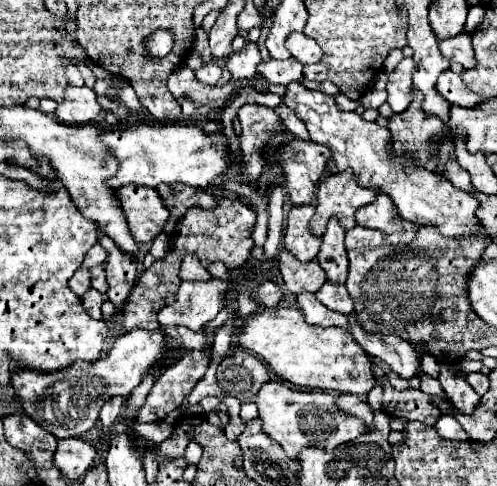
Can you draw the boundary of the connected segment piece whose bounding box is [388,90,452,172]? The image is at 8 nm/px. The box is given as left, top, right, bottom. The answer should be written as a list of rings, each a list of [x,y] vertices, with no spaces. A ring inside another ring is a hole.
[[[412,90],[412,104],[400,112],[400,114],[394,114],[388,118],[388,130],[392,132],[392,138],[394,138],[394,150],[396,154],[412,154],[420,160],[420,164],[430,170],[430,172],[438,172],[444,168],[446,160],[450,158],[450,152],[452,152],[452,146],[448,146],[450,142],[442,142],[442,134],[444,134],[444,122],[440,118],[436,118],[436,114],[428,114],[422,110],[422,94],[420,90]]]

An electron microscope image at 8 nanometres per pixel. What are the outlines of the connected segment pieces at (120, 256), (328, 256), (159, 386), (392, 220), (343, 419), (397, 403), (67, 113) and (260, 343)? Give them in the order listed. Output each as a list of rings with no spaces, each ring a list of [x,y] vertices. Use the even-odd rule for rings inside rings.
[[[100,236],[98,244],[108,252],[106,262],[106,280],[108,280],[108,300],[116,304],[116,312],[120,310],[122,302],[128,298],[130,288],[136,282],[138,274],[138,256],[136,254],[124,254],[112,238]]]
[[[330,218],[326,232],[322,236],[322,246],[318,252],[318,264],[324,268],[328,280],[332,282],[344,282],[348,274],[348,256],[344,246],[344,228],[336,222],[336,218]]]
[[[190,352],[186,358],[180,358],[174,366],[170,366],[170,370],[166,370],[166,374],[158,376],[158,382],[152,386],[144,406],[140,406],[136,420],[156,422],[178,408],[194,384],[204,378],[208,364],[210,358],[200,352]]]
[[[378,192],[376,200],[372,204],[368,204],[356,212],[356,224],[364,226],[364,228],[380,230],[384,234],[418,230],[416,224],[399,216],[392,200],[384,192]]]
[[[280,380],[266,382],[256,394],[256,406],[264,424],[264,432],[278,442],[290,458],[298,458],[298,452],[306,446],[322,446],[326,450],[334,450],[344,442],[356,440],[366,426],[360,418],[350,414],[340,414],[334,406],[334,396],[328,392],[300,392],[292,390]],[[362,426],[362,432],[360,432]]]
[[[388,382],[384,386],[384,404],[382,410],[386,410],[392,418],[402,416],[406,420],[418,420],[426,426],[434,426],[434,422],[440,416],[440,410],[432,404],[432,396],[424,394],[422,390],[402,390],[398,392]]]
[[[68,84],[64,88],[64,100],[58,104],[54,116],[64,124],[88,124],[100,114],[100,110],[92,88],[76,88]]]
[[[264,308],[244,322],[236,342],[270,364],[276,376],[296,386],[358,396],[370,392],[372,356],[364,352],[348,330],[340,330],[338,326],[312,326],[296,308]]]

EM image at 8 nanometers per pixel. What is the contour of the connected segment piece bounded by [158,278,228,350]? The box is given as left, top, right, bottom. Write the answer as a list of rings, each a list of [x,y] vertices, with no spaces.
[[[212,278],[208,282],[182,282],[176,302],[164,306],[158,312],[158,322],[162,330],[170,336],[168,346],[174,350],[180,348],[176,336],[176,326],[186,326],[190,330],[200,330],[224,308],[222,294],[228,290],[228,284]]]

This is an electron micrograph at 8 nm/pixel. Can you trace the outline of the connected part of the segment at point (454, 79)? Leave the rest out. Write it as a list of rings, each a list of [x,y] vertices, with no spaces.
[[[444,70],[444,74],[440,74],[440,78],[436,82],[436,90],[450,104],[458,104],[458,106],[466,106],[466,108],[480,104],[480,96],[472,94],[472,90],[468,90],[466,84],[462,82],[462,78],[452,70]]]

